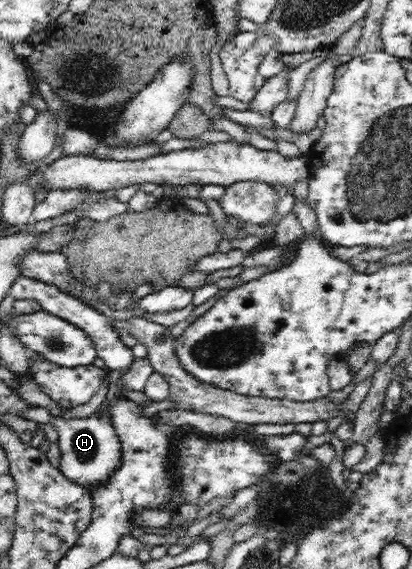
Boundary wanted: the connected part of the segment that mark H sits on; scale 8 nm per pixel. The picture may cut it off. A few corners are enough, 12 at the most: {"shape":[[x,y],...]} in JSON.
{"shape":[[112,399],[87,418],[34,406],[23,418],[54,425],[59,469],[94,492],[122,466]]}

